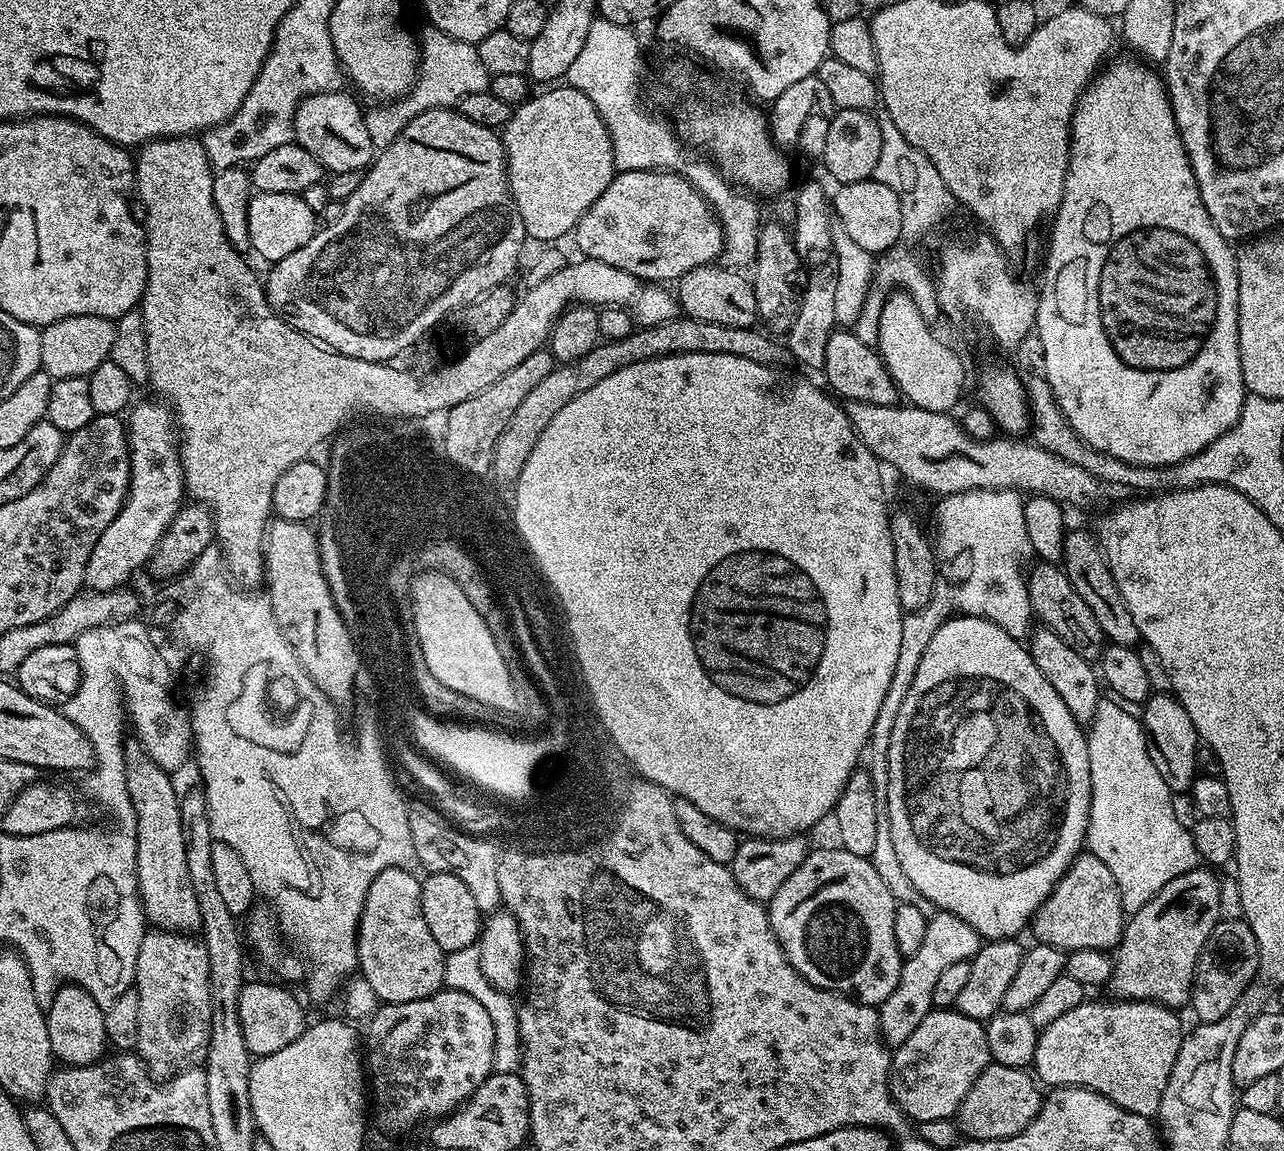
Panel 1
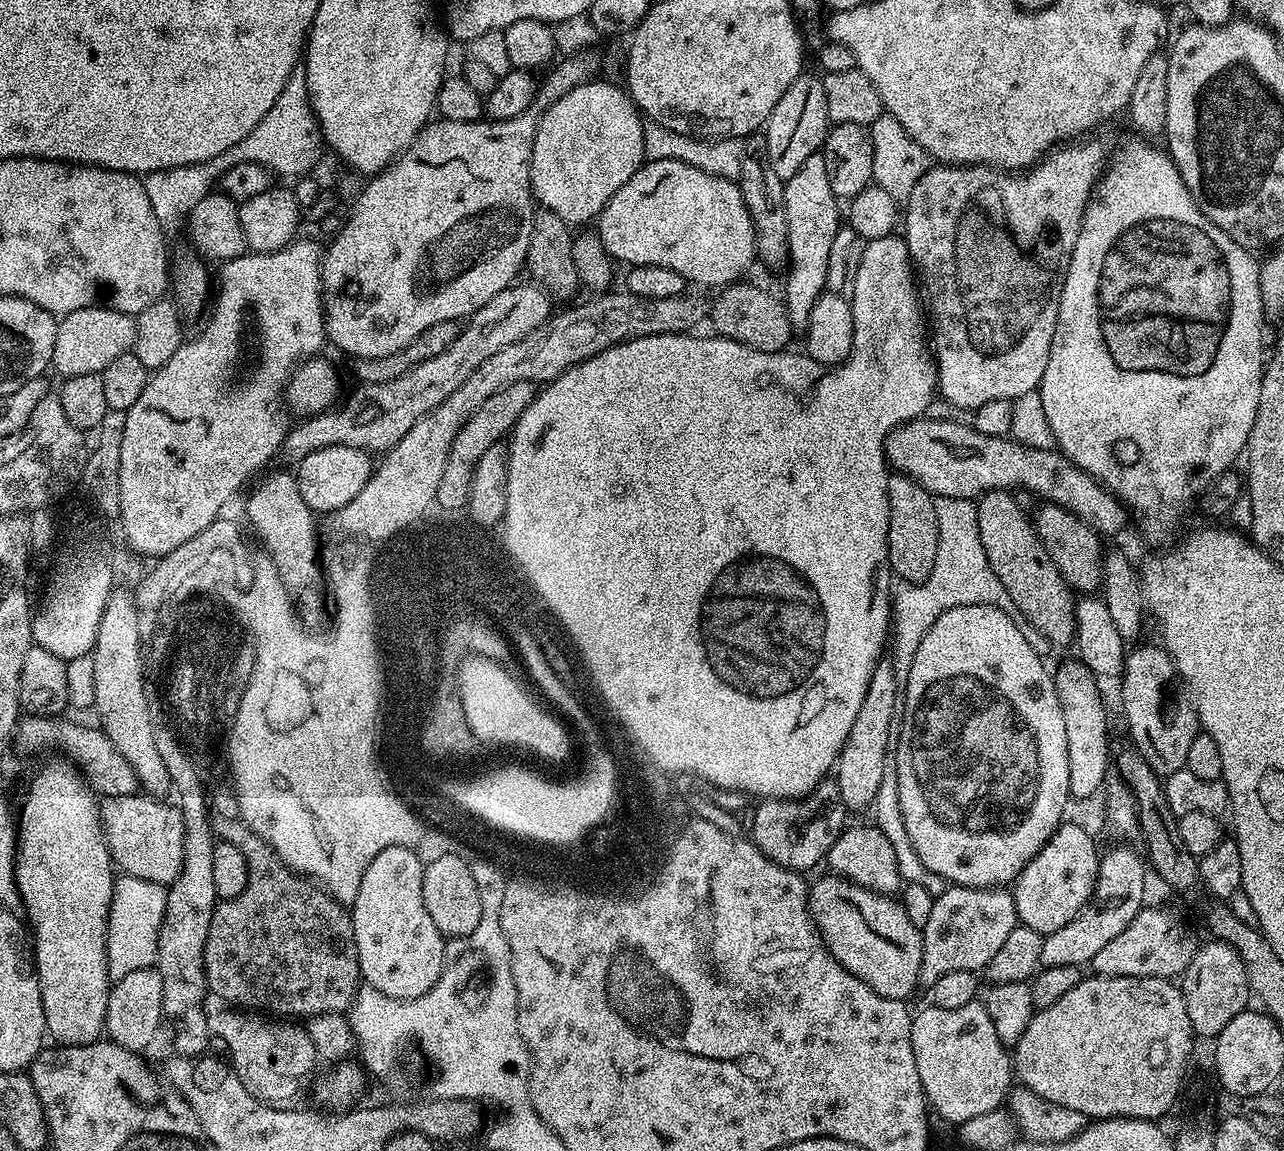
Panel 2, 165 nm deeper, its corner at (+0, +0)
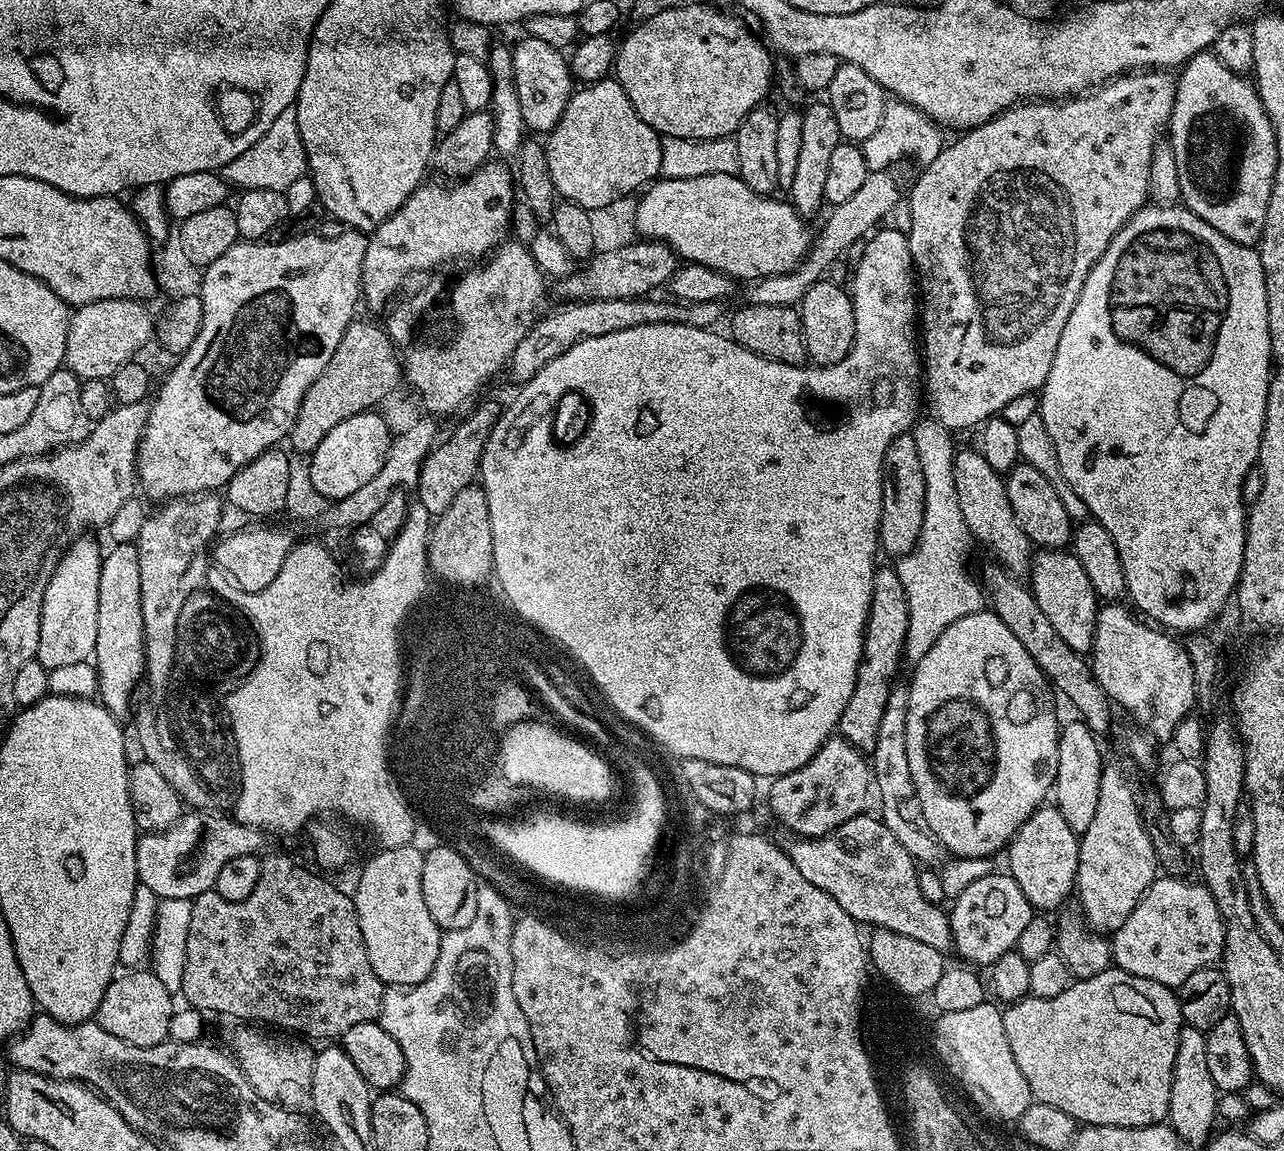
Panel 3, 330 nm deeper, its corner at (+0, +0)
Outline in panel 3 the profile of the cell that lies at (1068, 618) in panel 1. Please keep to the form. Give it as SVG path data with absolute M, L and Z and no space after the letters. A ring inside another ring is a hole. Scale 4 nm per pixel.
M975 447L964 448L950 464L954 474L955 489L958 492L959 507L962 509L962 518L966 518L966 526L971 530L973 537L992 547L996 555L995 563L1017 578L1029 575L1030 561L1034 555L1032 539L1022 530L1014 510L1010 506L1010 498L1006 494L1005 477L996 472L980 450Z

